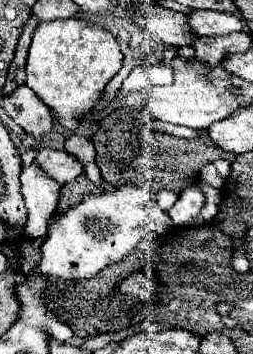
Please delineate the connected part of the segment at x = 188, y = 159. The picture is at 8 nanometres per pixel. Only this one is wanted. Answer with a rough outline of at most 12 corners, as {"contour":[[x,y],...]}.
{"contour":[[114,110],[92,136],[112,188],[180,194],[204,164],[234,162],[200,138],[152,128],[148,112]]}

